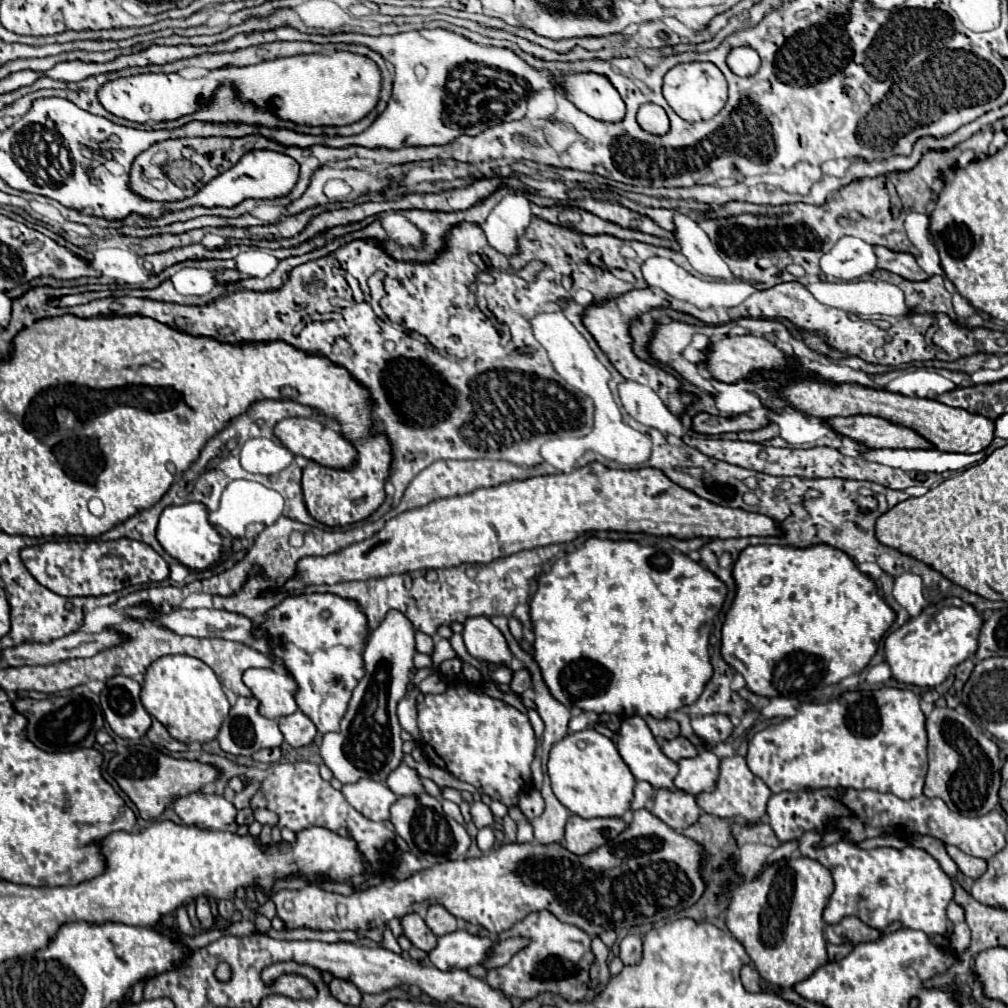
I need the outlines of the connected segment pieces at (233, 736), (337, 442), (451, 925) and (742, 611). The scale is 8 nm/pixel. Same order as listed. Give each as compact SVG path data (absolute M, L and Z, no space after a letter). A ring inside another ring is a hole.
M238 697L218 733L222 751L230 755L252 755L264 747L280 747L282 741L278 723L258 713L256 697Z
M292 417L292 419L282 419L274 425L274 435L280 439L280 443L290 449L294 455L304 455L306 459L312 459L324 467L334 467L334 469L350 469L354 465L356 449L354 445L344 439L336 429L326 427L314 419L308 417Z
M432 905L428 909L428 915L426 915L426 925L432 929L434 935L446 935L446 933L452 933L458 929L458 923L456 923L456 917L452 913L448 913L446 909L442 909L442 905Z
M824 543L804 549L750 545L740 553L732 575L738 591L722 625L722 657L744 675L748 689L758 695L798 695L804 699L822 685L834 685L852 673L860 673L896 619L894 609L882 599L876 583L844 551Z

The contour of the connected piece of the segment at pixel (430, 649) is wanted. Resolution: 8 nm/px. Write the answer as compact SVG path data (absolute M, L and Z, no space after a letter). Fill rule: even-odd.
M416 633L416 651L432 655L434 653L434 641L432 641L432 637L428 637L424 633Z

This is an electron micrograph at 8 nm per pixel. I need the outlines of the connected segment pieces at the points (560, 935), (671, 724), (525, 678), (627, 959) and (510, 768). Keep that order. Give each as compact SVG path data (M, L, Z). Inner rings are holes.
M538 911L526 915L502 935L528 935L530 945L518 951L504 967L488 969L486 983L492 989L498 989L508 997L518 997L524 1001L534 999L540 993L552 993L570 1003L582 1001L586 997L592 987L590 967L596 963L596 957L590 949L592 937L582 933L582 929L558 921L550 911Z
M646 717L644 719L652 731L652 735L656 739L670 739L670 737L678 737L680 735L680 725L678 721L666 717L666 719L656 719L656 717Z
M528 669L516 671L514 677L512 677L512 683L510 683L510 687L512 687L512 691L514 691L516 695L522 695L524 689L528 689L530 685L532 685L532 679L530 679L530 671L528 671Z
M628 935L620 941L620 959L624 965L636 965L642 959L642 939L638 935Z
M464 683L448 685L446 691L438 695L424 695L418 711L418 727L430 763L474 785L478 793L490 799L498 799L508 807L518 803L518 793L522 791L520 781L532 781L530 765L536 749L528 715L506 705L502 699L476 693Z

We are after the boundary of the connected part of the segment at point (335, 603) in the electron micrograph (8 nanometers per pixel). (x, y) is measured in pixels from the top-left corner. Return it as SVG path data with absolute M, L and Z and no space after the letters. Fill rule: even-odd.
M302 593L288 595L268 613L264 613L264 621L258 625L266 631L266 641L276 657L282 659L284 669L296 681L294 699L304 715L312 719L320 733L330 733L340 729L340 721L348 709L348 701L352 697L354 687L364 677L364 645L368 639L368 619L362 613L360 605L352 599L344 599L334 593Z

